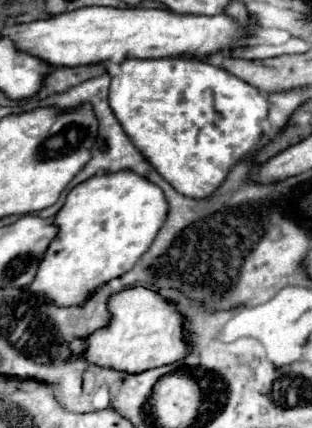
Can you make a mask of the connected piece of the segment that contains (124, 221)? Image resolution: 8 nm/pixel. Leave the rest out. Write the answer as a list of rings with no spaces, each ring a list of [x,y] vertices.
[[[117,171],[117,173],[101,173],[85,183],[73,187],[59,209],[59,213],[53,219],[53,225],[57,227],[55,239],[49,243],[45,257],[39,263],[37,275],[33,283],[27,287],[31,295],[45,295],[49,301],[53,301],[57,307],[73,307],[83,305],[87,297],[103,283],[121,277],[127,273],[135,261],[149,249],[153,243],[159,227],[163,225],[163,219],[167,215],[167,201],[163,197],[163,191],[149,183],[147,179],[135,175],[133,171]]]

